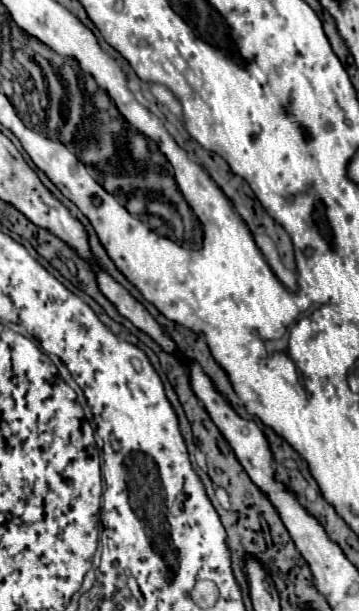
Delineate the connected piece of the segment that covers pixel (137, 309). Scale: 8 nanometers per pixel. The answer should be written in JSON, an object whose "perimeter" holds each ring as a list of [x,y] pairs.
{"perimeter":[[[95,264],[95,270],[99,274],[99,288],[101,292],[115,304],[119,314],[129,318],[139,330],[149,334],[165,352],[175,352],[175,342],[163,332],[163,328],[155,322],[155,318],[145,310],[141,302],[137,302],[121,284],[117,284],[107,272],[99,270]]]}

